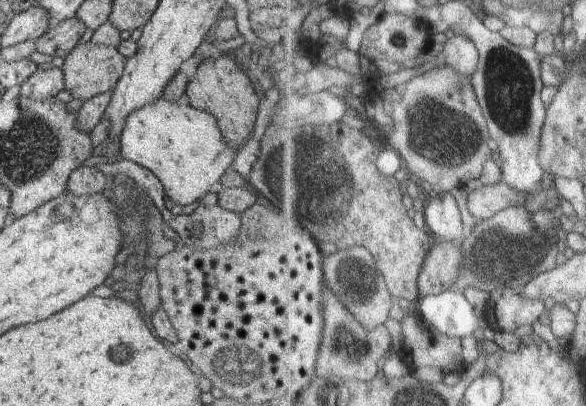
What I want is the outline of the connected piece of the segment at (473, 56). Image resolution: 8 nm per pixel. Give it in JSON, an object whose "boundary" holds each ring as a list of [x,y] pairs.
{"boundary":[[[452,33],[443,47],[443,55],[447,65],[454,65],[462,75],[476,74],[480,64],[480,51],[476,43],[465,37]]]}

